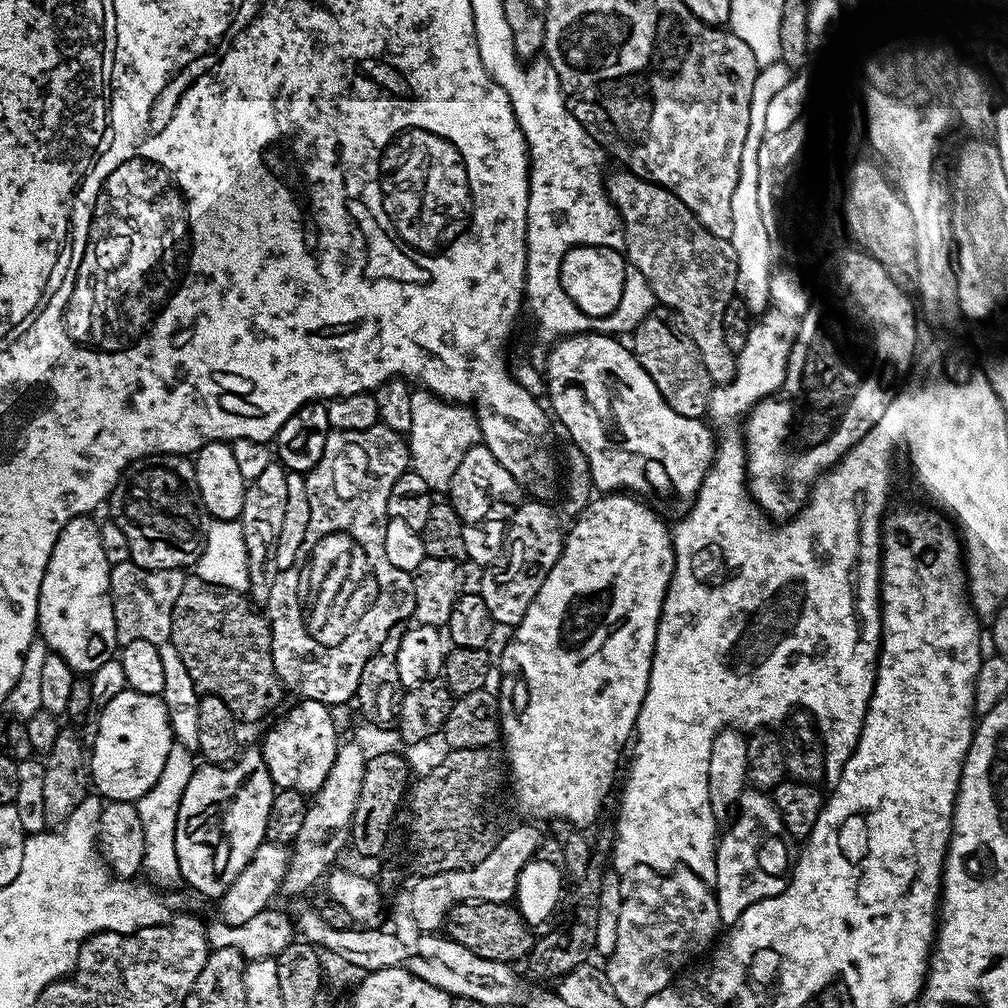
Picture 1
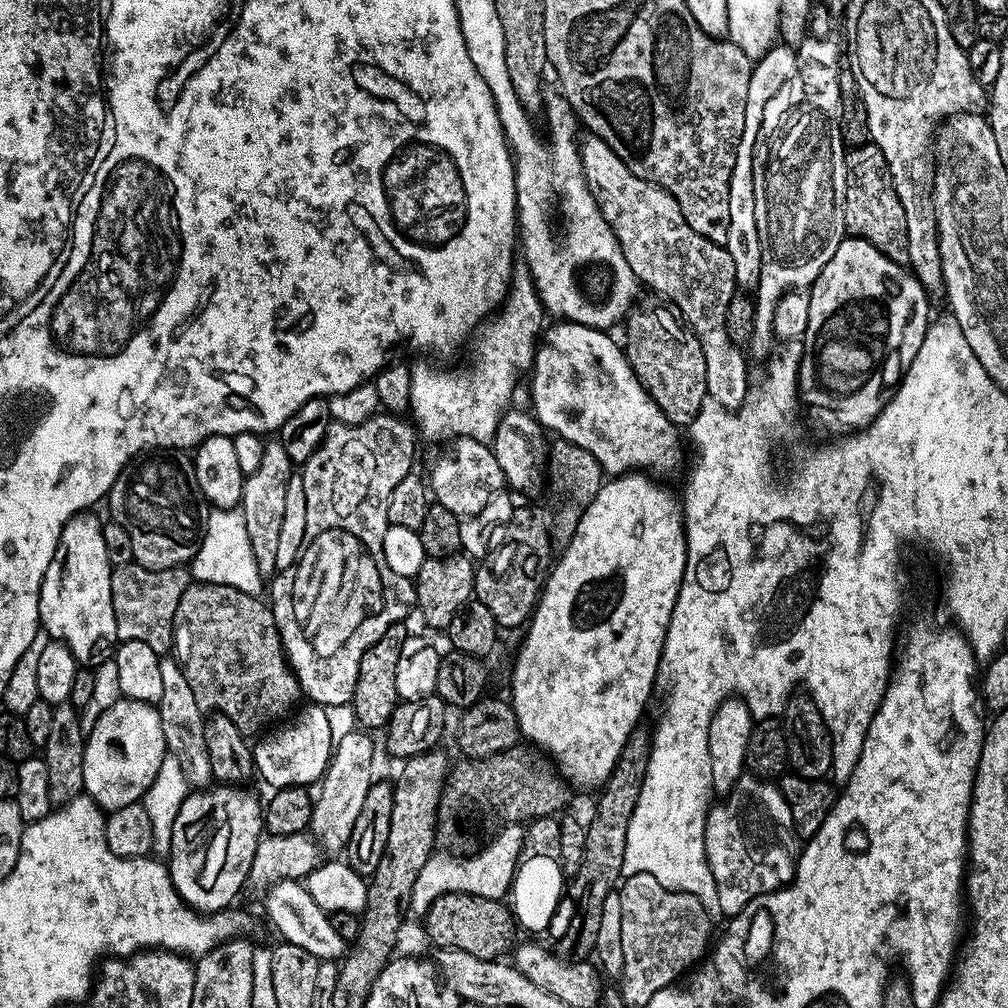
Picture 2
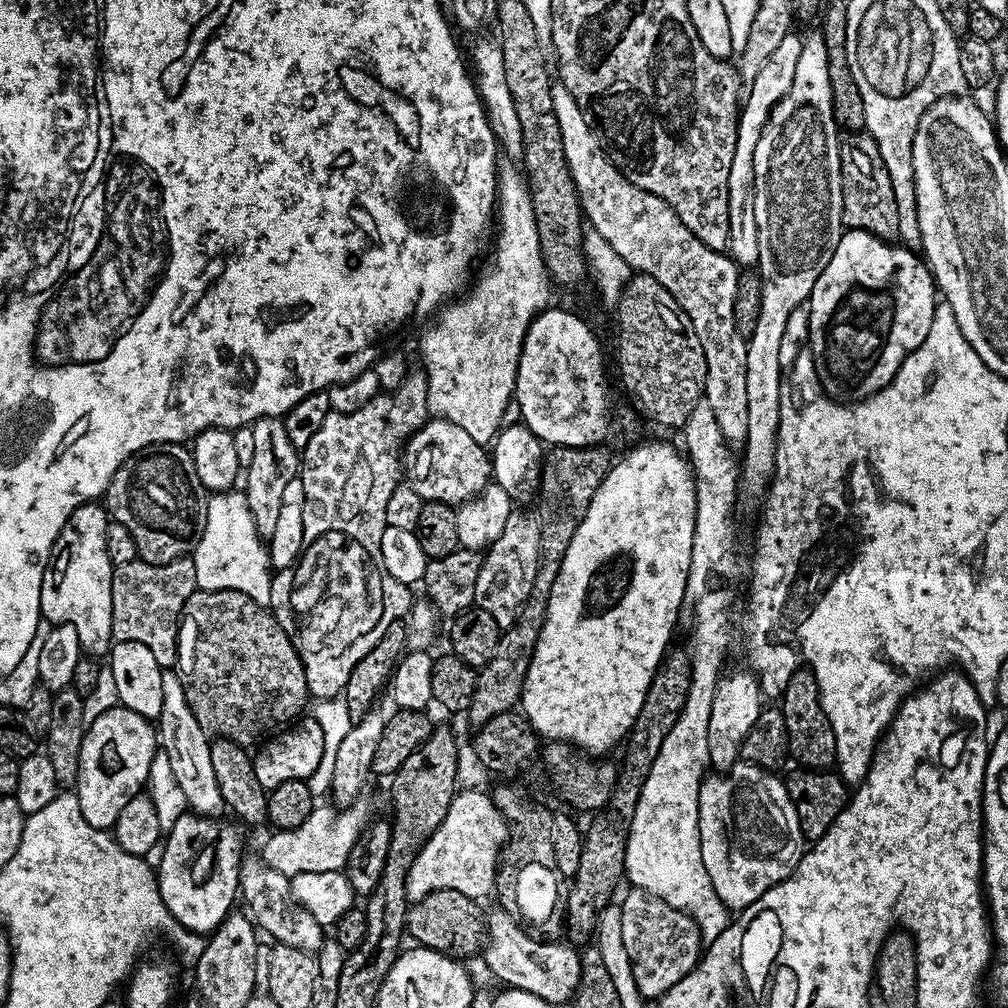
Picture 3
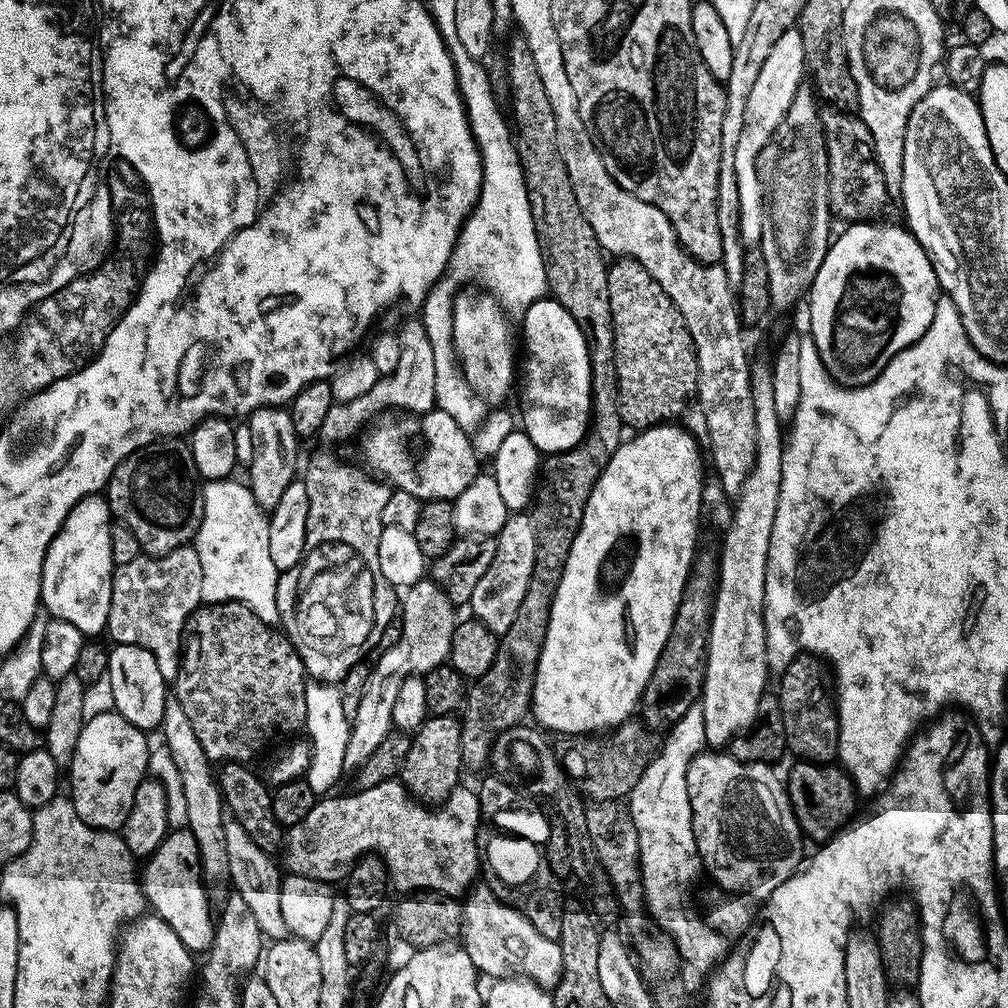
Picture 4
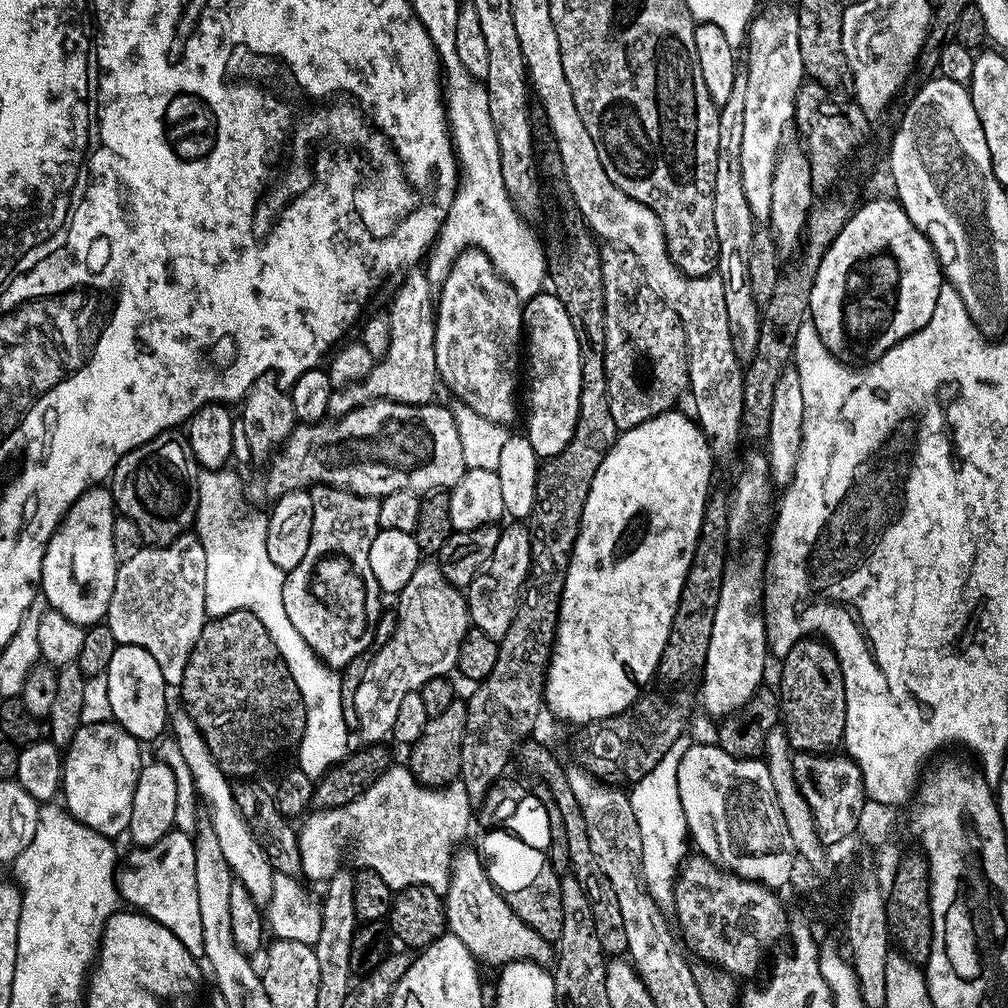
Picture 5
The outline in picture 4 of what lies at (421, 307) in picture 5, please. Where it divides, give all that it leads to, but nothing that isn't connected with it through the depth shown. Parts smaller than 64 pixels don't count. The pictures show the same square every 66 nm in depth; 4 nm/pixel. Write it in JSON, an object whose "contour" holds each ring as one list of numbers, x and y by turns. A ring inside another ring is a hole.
{"contour":[[419,319,408,320,404,329,399,329,398,335,402,348,402,358,398,358,398,366,394,366,388,376,381,376,380,381,371,390,366,390,366,394,361,394,351,402,333,402,330,414,326,414,326,422,322,422,320,427,320,436,323,439,344,440,371,425,381,414,419,414,436,408,434,350,430,346,430,338,423,323]]}

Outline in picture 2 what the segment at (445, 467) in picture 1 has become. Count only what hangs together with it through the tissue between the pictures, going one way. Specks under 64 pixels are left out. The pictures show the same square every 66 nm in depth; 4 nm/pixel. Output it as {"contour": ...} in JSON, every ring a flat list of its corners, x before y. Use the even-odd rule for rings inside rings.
{"contour":[[513,267,507,300,491,319,480,325,479,335,471,341,472,357,468,360,468,368,462,369,461,372,443,372,442,369,431,368,428,364,411,365,410,416,417,433,423,439,425,436,428,440,445,440,444,442,451,442,461,436,474,438,483,444,495,441,502,410,509,407,508,399,516,388,516,364,528,366,536,359,538,337,545,327,544,320,546,321,544,304,536,293,532,275,528,273,527,267]]}

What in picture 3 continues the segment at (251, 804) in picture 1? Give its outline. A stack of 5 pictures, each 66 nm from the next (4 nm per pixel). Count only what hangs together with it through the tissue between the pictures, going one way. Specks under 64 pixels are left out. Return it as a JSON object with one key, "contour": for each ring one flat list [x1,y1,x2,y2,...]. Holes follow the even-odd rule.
{"contour":[[195,814,178,818,178,822,167,829,160,868,158,864,162,902,177,924,197,934,215,932,233,911,232,903,237,902,240,891,240,832,234,825,228,824,224,828,224,837,219,840,212,824,211,819]]}

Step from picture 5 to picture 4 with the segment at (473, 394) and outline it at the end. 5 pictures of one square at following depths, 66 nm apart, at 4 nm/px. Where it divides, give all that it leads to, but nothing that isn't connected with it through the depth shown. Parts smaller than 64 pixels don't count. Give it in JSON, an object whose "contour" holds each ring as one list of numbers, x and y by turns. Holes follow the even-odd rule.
{"contour":[[461,291,459,295,453,299,452,347,455,351,458,367,465,382,471,386,473,392,475,392,481,400,487,402,489,405,496,406,503,401,500,399,502,399,511,388,514,388,514,380,512,384,512,328,508,325,508,323,510,323,509,317,506,315,504,309,500,307,499,300,487,291,476,291,480,292]]}

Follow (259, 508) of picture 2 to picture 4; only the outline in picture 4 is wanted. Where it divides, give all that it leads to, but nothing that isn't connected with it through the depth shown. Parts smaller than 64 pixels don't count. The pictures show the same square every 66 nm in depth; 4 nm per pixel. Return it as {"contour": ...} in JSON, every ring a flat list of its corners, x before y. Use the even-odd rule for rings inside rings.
{"contour":[[284,406,256,408,246,418,246,422,250,426,250,438,254,445,254,458,246,466,246,483,258,506,271,510,278,506,282,494,286,494,286,486,297,479,296,455,300,452,302,440,294,430,291,411]]}

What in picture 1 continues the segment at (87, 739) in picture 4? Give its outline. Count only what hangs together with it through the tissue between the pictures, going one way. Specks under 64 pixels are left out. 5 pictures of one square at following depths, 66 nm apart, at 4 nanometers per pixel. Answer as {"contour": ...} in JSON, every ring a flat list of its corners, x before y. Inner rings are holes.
{"contour":[[126,686,114,694,110,702,102,705,99,712,95,717,96,737,92,744,90,740,91,783,105,801,141,800,152,789,154,782,158,782,174,743,163,698,161,695,142,694]]}

